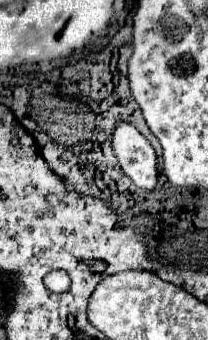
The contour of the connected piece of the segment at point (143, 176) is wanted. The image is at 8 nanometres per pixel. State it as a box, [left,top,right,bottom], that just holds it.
[111,120,157,190]

